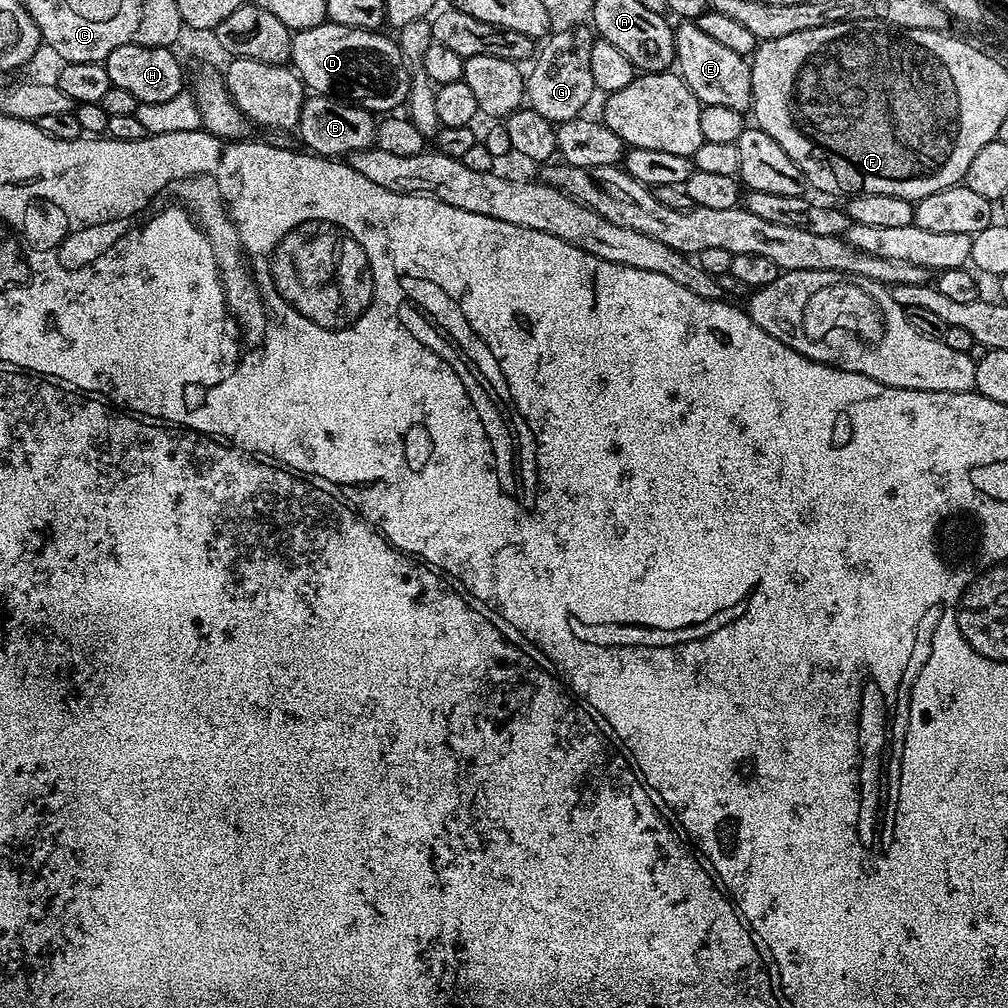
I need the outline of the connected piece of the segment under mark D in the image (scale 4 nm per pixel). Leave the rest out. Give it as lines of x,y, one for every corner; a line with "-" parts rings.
325,22
318,26
310,26
310,30
302,30
292,34
292,55
290,67
299,76
305,89
317,96
343,97
349,104
357,104
373,114
392,114
396,108
405,103
410,90
412,74
409,61
400,53
400,45
380,30
371,28
351,28
350,26
338,26
331,22

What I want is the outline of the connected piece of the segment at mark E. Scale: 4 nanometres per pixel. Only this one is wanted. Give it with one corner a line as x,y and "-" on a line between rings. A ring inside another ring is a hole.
683,21
675,27
676,59
678,75
690,86
701,105
727,106
729,110
747,113
752,106
752,65
745,57
734,54
727,46
721,46
715,38
697,28
691,21

